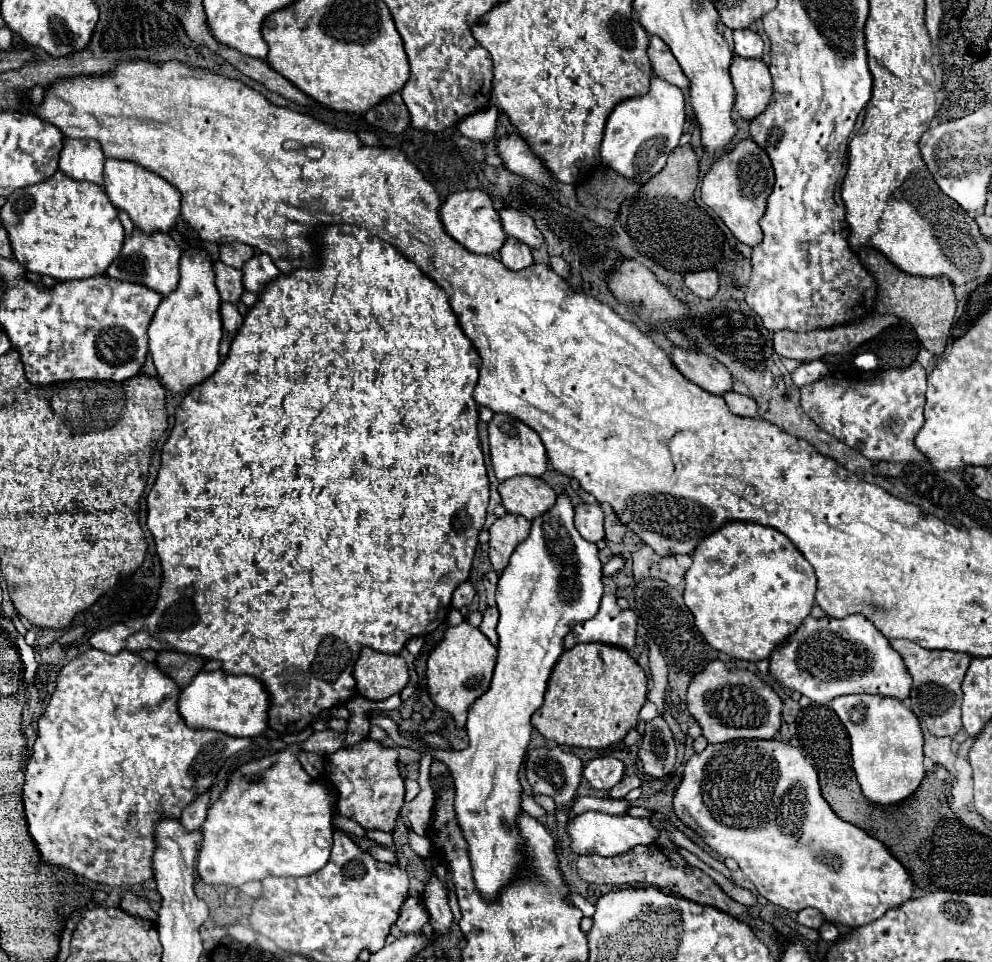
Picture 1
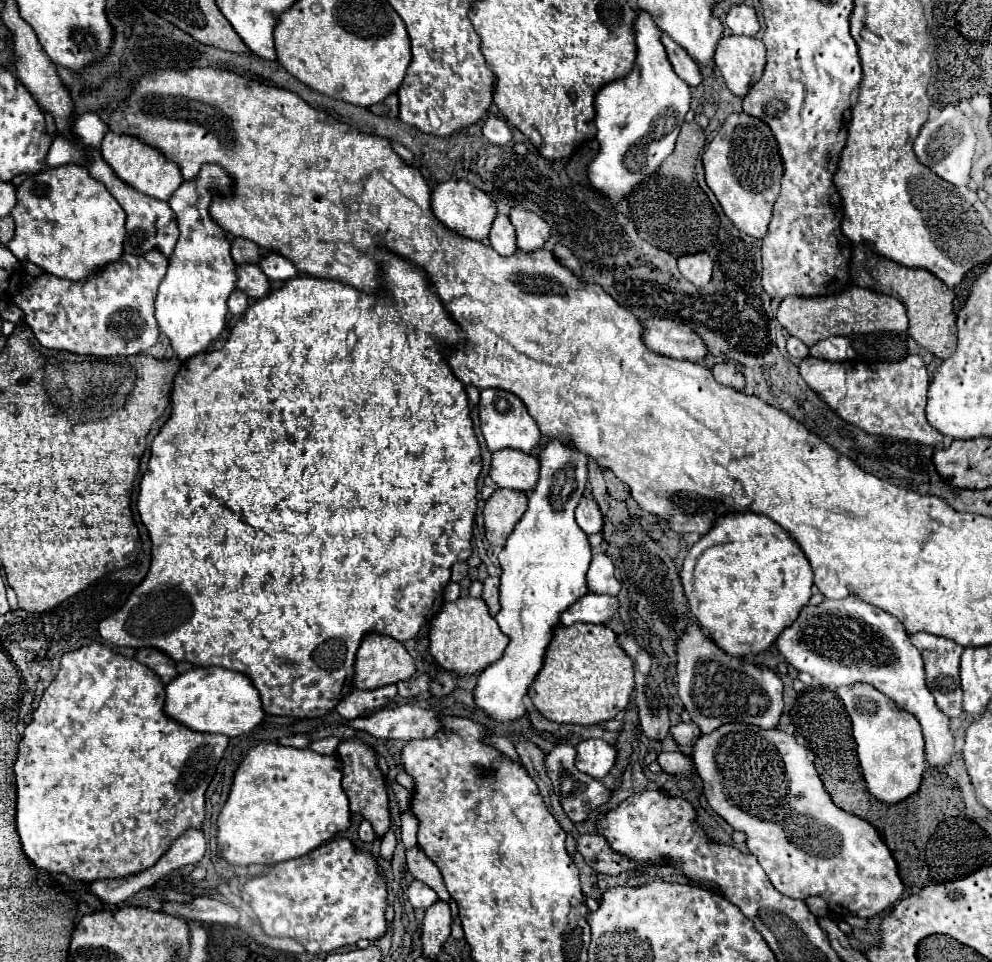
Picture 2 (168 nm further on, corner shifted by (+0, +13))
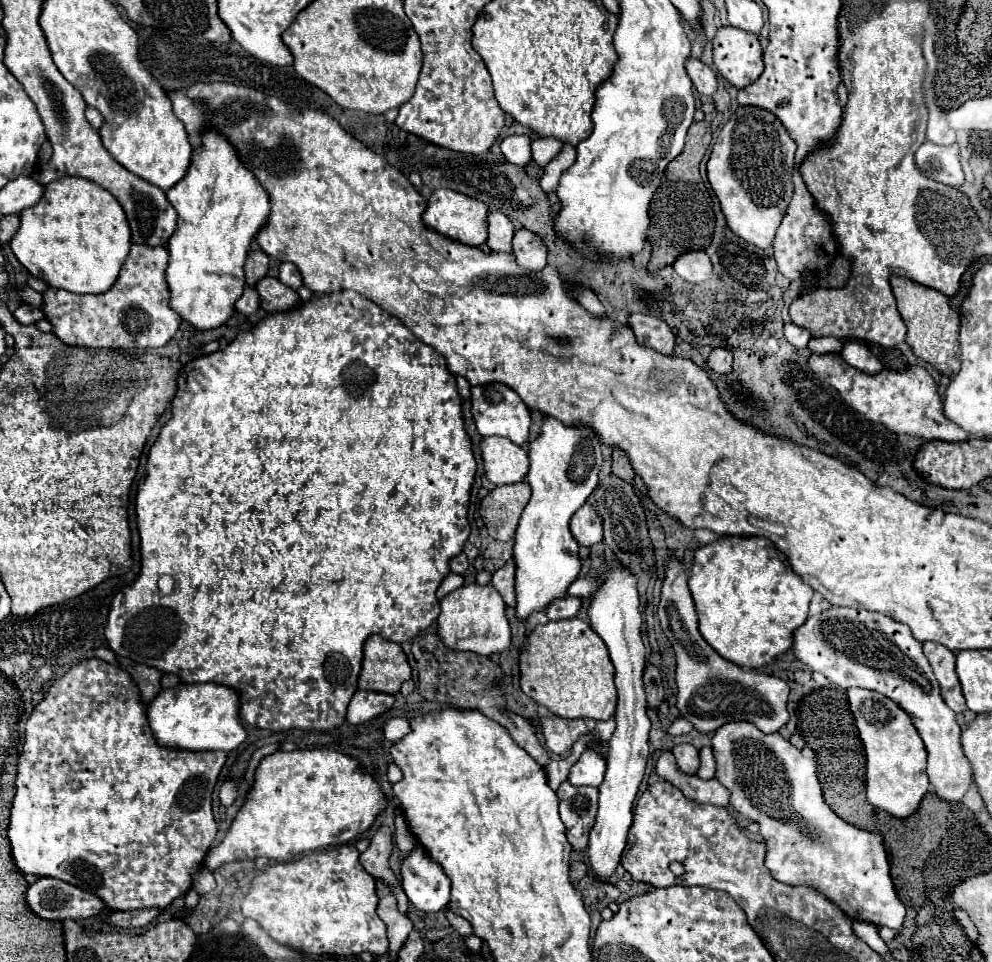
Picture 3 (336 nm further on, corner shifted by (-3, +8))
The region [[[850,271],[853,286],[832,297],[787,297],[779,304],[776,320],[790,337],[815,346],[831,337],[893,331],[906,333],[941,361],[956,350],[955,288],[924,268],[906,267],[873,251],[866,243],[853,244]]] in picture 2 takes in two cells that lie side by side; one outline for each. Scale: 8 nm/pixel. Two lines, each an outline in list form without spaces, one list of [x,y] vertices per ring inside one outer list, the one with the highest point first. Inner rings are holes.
[[[866,243],[853,244],[850,271],[853,286],[868,288],[881,295],[894,296],[904,304],[908,317],[906,334],[911,340],[941,361],[953,354],[957,339],[956,314],[953,310],[953,301],[957,294],[955,288],[939,280],[929,270],[902,266],[877,254]]]
[[[856,286],[832,297],[787,297],[777,308],[776,320],[787,330],[790,337],[799,339],[810,349],[811,346],[831,337],[850,338],[851,335],[868,335],[882,331],[908,331],[907,309],[898,298]]]

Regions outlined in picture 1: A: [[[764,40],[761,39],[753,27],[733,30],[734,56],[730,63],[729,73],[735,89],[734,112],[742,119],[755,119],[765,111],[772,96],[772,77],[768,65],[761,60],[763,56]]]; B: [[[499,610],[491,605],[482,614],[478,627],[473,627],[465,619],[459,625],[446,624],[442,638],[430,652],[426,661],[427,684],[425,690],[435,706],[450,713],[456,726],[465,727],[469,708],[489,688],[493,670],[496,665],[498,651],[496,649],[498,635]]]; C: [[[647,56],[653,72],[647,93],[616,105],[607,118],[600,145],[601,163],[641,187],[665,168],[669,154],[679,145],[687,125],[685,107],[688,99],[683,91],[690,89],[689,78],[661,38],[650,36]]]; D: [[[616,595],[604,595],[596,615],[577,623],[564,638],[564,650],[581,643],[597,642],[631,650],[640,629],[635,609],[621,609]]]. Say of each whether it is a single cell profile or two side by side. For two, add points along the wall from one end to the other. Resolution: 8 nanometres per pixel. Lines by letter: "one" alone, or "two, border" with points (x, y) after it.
A: two, border (734, 54), (739, 54), (746, 58), (760, 58)
B: two, border (477, 628), (485, 637), (495, 646)
C: two, border (653, 74), (664, 78), (683, 90)
D: one

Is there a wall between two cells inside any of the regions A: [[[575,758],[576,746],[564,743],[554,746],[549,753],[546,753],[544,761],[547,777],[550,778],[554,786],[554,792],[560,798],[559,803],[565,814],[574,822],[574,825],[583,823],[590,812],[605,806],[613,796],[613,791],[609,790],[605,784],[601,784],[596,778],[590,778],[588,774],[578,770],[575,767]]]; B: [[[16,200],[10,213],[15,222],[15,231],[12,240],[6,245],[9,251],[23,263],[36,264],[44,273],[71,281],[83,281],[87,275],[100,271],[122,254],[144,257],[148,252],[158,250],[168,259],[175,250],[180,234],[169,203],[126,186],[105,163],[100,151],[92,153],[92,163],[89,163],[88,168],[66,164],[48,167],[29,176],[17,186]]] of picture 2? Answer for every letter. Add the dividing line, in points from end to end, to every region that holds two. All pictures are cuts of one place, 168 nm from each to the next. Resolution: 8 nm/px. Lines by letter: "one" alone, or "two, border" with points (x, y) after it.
A: one
B: two, border (87, 168), (125, 212), (125, 235), (122, 242), (124, 253)

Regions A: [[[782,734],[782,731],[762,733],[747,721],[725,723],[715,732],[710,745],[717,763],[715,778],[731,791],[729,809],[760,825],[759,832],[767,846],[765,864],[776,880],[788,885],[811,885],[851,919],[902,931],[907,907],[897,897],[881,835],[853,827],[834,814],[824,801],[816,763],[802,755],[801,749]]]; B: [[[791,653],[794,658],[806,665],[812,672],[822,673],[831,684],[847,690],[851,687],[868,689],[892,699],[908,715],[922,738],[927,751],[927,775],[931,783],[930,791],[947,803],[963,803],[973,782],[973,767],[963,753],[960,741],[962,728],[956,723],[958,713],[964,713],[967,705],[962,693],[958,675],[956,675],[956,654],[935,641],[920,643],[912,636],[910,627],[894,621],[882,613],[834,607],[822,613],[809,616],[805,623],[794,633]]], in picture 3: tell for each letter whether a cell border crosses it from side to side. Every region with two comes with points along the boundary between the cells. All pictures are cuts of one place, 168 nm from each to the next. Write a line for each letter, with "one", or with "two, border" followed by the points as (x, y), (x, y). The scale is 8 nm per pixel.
A: one
B: two, border (923, 643), (922, 651), (936, 679), (941, 698), (955, 714)

